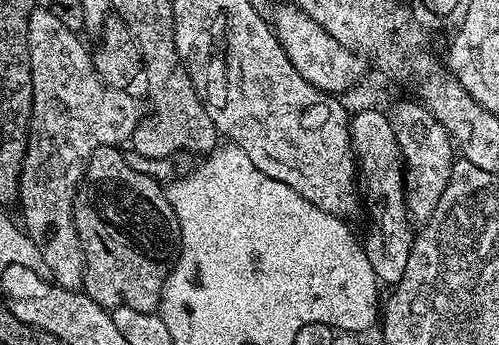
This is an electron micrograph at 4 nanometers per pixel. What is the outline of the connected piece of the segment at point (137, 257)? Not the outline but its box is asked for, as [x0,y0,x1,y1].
[73,146,183,313]

